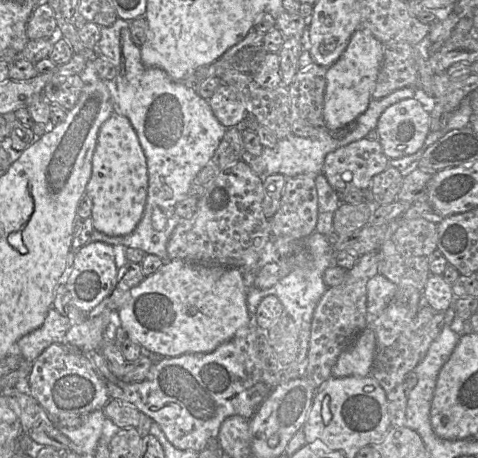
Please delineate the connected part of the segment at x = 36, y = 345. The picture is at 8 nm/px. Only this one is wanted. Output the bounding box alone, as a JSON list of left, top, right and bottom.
[17,307,70,364]

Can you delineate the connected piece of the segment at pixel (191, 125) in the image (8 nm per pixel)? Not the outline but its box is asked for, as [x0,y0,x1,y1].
[91,18,227,261]

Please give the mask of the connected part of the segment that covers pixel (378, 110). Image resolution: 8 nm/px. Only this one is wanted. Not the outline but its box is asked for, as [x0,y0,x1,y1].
[262,88,418,179]

